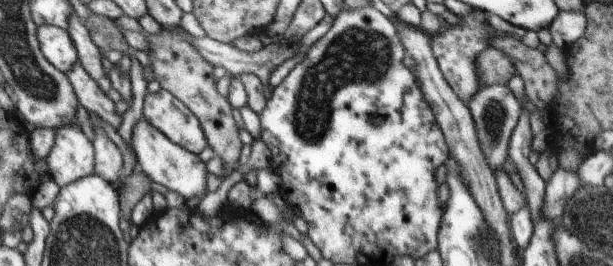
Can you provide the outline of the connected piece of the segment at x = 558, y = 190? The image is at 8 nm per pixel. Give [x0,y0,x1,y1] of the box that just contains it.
[543,167,581,221]

